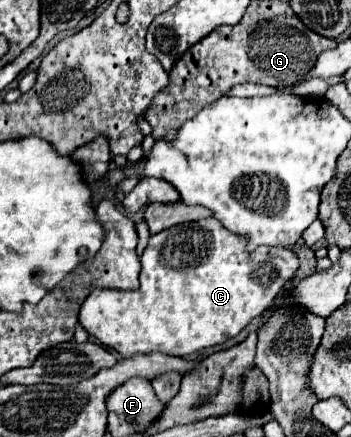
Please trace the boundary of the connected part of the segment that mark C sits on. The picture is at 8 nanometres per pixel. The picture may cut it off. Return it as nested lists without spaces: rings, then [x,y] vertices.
[[[205,218],[189,224],[177,224],[155,236],[141,256],[141,288],[139,290],[113,290],[95,288],[83,302],[79,312],[81,326],[121,356],[133,356],[137,352],[151,354],[163,352],[169,356],[189,356],[203,348],[225,342],[237,336],[253,318],[267,310],[279,290],[293,278],[299,268],[299,260],[291,248],[275,248],[269,254],[269,246],[259,246],[247,252],[247,238],[231,234],[215,218]]]

